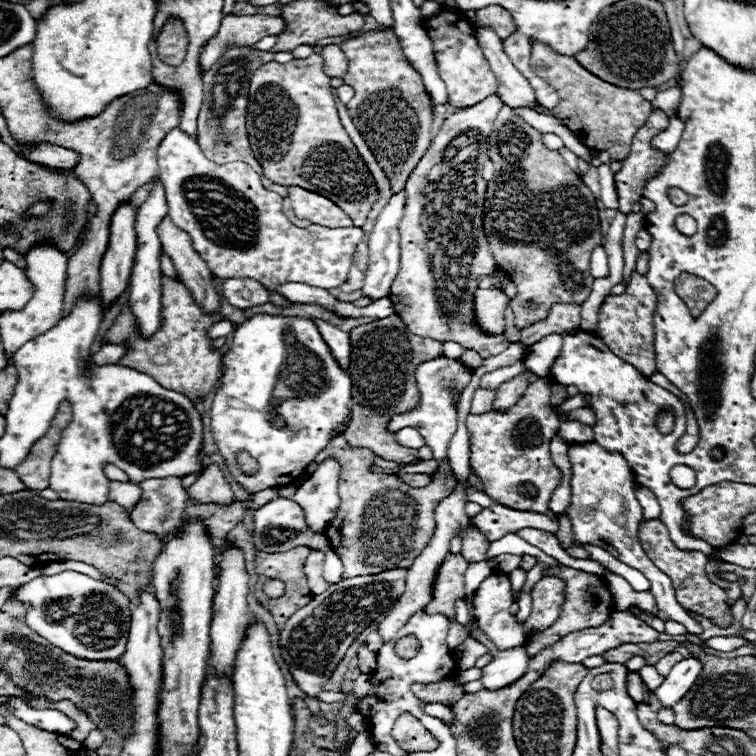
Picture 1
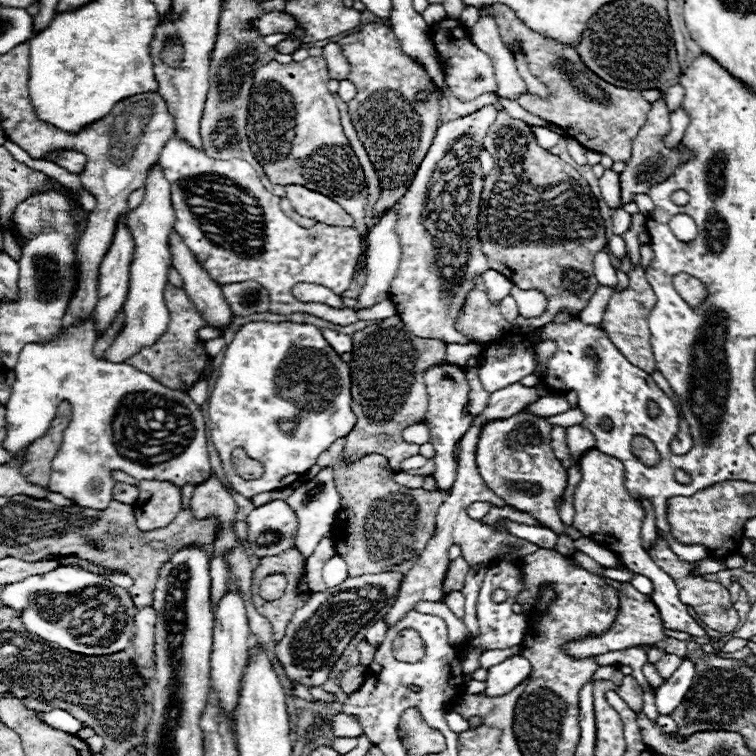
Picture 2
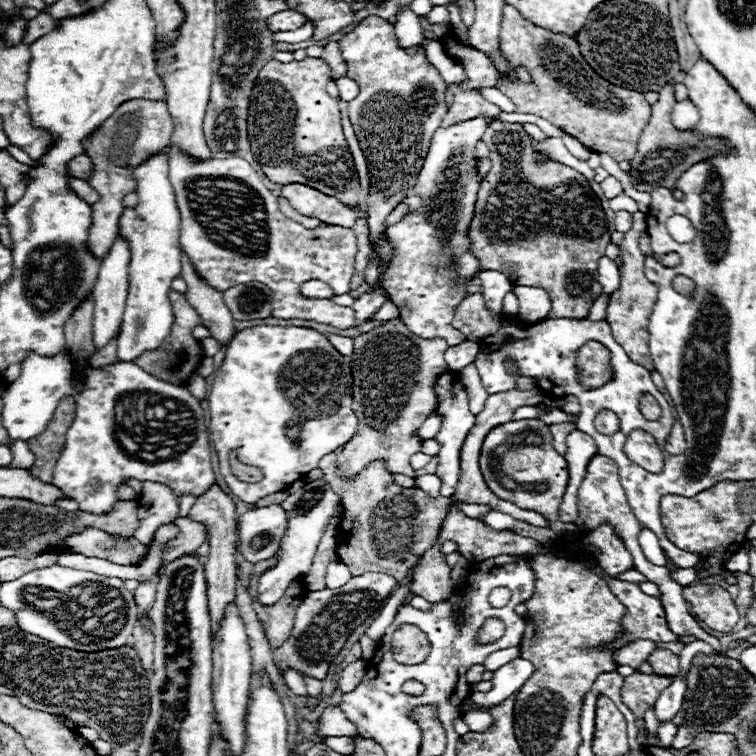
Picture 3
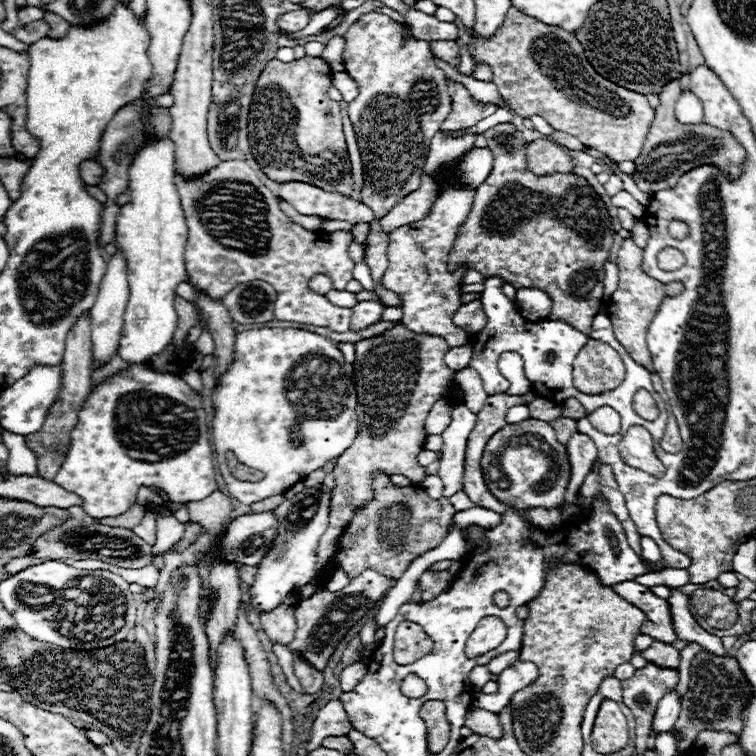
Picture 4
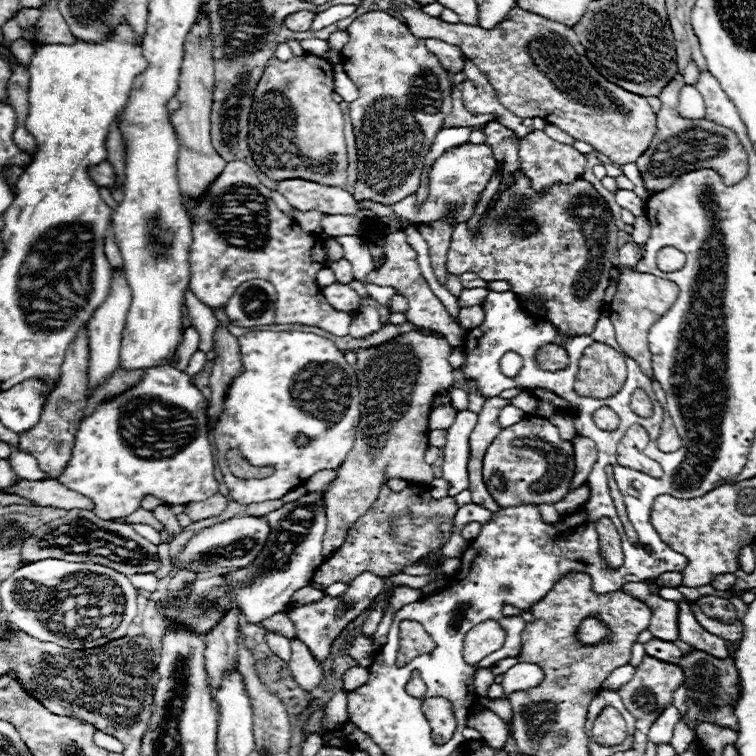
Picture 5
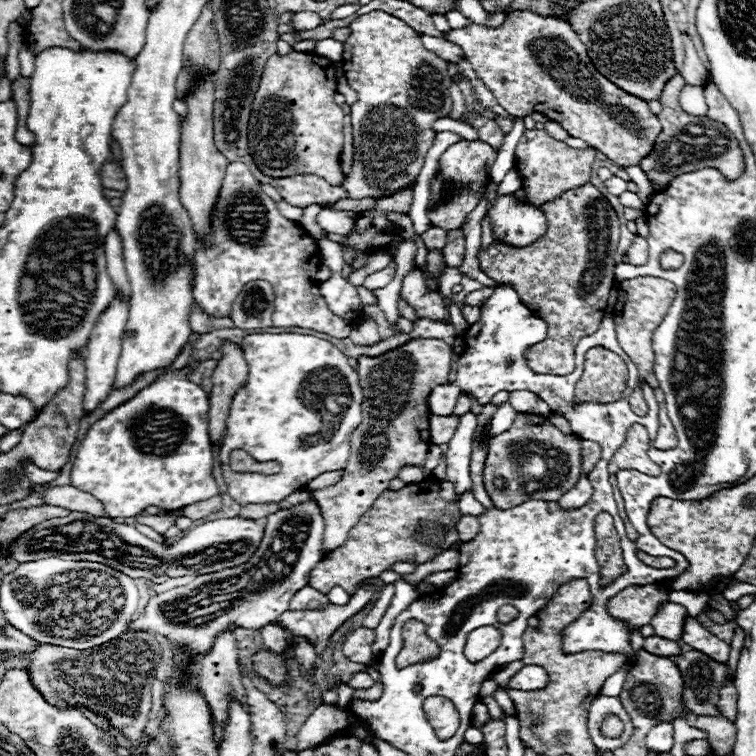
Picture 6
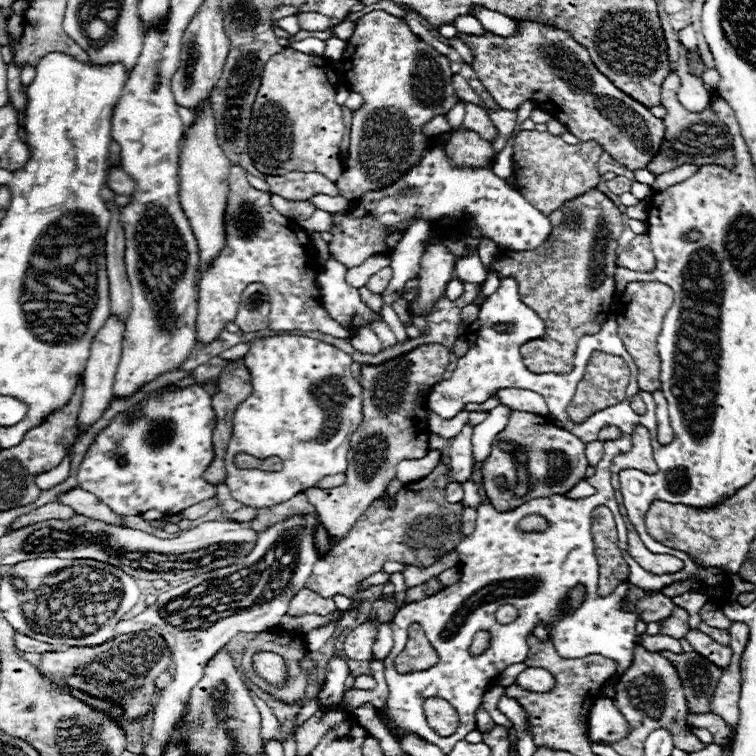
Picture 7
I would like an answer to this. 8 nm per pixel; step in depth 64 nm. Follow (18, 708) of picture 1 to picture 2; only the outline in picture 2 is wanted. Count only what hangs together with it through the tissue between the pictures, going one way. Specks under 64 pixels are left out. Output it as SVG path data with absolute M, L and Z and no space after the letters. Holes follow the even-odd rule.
M64 710L42 712L42 716L44 716L44 720L46 720L46 724L48 724L48 726L58 728L58 730L62 730L62 732L76 734L76 732L82 728L82 724L80 724L76 718L72 718L68 712L64 712Z

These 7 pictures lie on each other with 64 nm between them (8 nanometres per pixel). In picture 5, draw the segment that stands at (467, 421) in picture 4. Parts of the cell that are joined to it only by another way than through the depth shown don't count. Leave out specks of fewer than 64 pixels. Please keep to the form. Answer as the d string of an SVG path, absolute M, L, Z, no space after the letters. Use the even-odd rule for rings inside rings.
M470 410L458 412L454 424L448 428L446 446L444 446L444 464L442 476L452 484L450 496L460 494L468 488L468 456L470 456L470 432L476 426L476 414Z

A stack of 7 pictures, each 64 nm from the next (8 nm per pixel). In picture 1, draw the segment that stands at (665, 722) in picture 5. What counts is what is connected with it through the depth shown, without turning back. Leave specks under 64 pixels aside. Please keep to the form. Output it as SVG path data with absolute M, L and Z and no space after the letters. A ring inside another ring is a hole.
M684 658L682 662L678 662L664 678L664 682L654 690L660 706L672 708L678 700L682 700L682 696L686 696L686 692L694 686L700 672L702 664L696 658Z

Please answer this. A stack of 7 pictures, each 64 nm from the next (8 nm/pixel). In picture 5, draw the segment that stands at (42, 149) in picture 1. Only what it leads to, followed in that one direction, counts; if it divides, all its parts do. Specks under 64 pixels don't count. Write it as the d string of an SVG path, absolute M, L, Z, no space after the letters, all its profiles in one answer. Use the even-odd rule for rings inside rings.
M102 162L102 164L94 166L94 168L90 170L90 176L92 176L94 182L100 184L102 188L110 188L110 186L114 186L114 182L116 182L114 168L112 168L108 162Z

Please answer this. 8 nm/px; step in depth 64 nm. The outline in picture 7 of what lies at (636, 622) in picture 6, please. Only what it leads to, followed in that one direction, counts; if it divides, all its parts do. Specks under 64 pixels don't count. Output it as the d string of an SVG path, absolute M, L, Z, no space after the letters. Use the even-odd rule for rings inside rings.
M630 588L630 604L640 610L640 620L644 622L658 622L658 620L664 620L672 614L672 610L676 608L676 604L666 598L662 592L654 594L654 596L644 596L644 592L640 592L638 588Z

